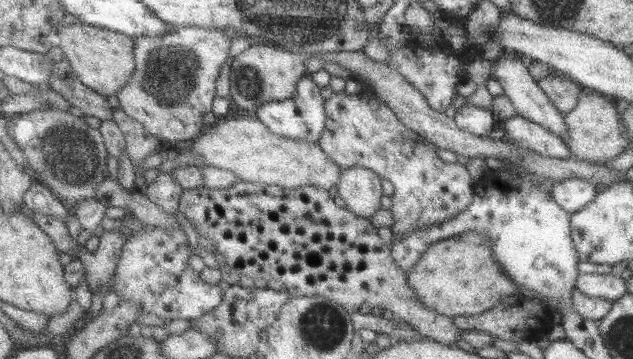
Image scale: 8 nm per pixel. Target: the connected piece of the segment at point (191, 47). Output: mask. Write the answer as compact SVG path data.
M182 26L160 38L136 37L136 48L134 48L136 70L128 79L129 83L117 94L121 108L126 114L141 122L156 138L170 142L198 138L208 126L202 120L204 114L213 112L213 104L218 96L216 82L220 78L224 64L231 57L230 48L232 48L230 34L218 28Z

